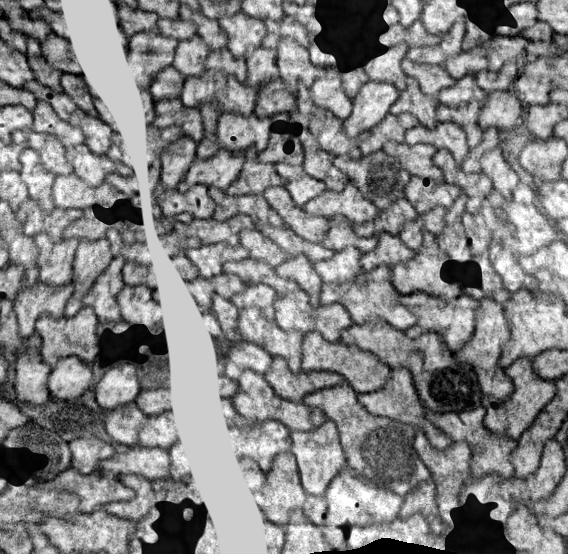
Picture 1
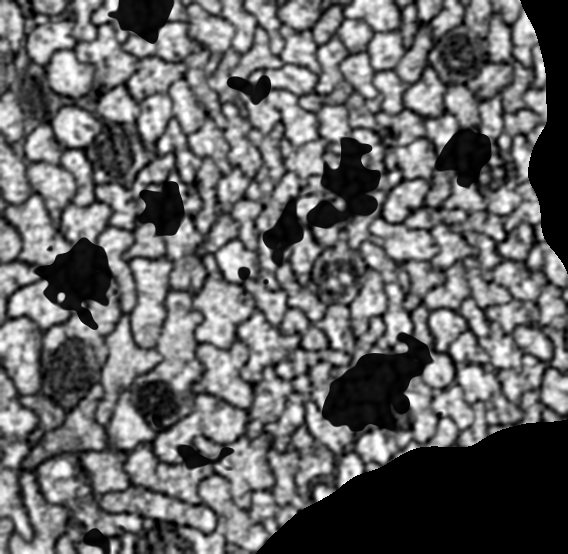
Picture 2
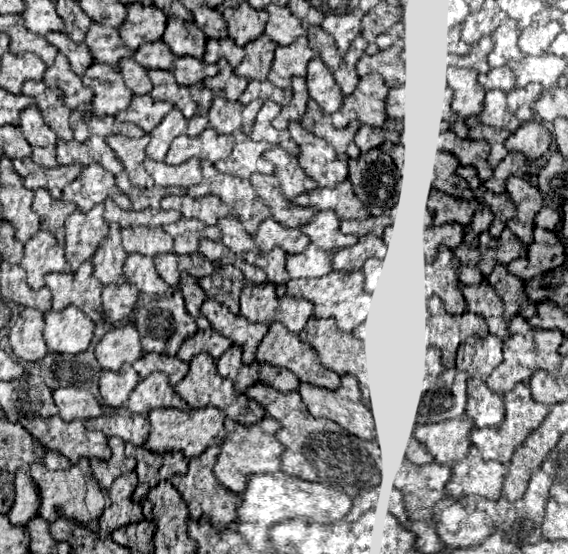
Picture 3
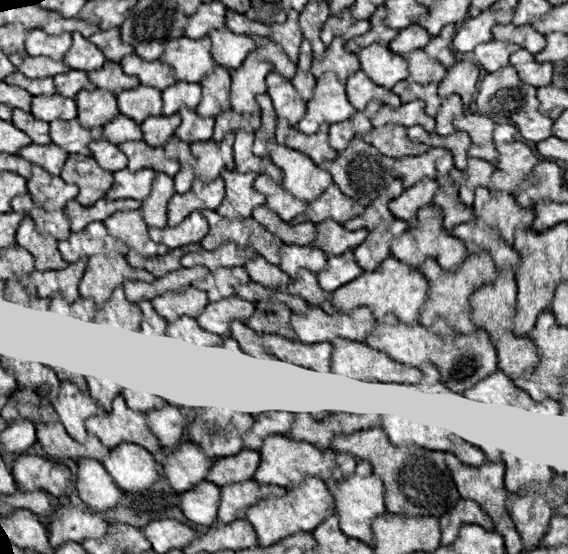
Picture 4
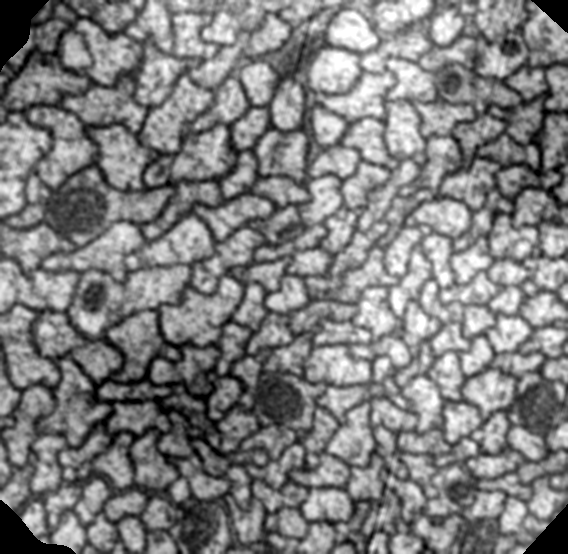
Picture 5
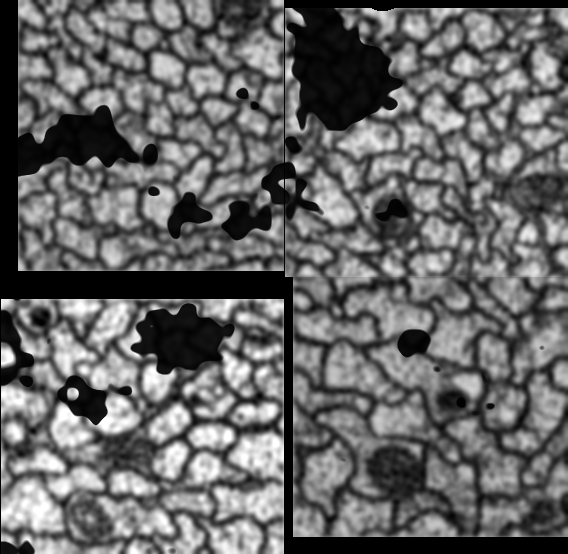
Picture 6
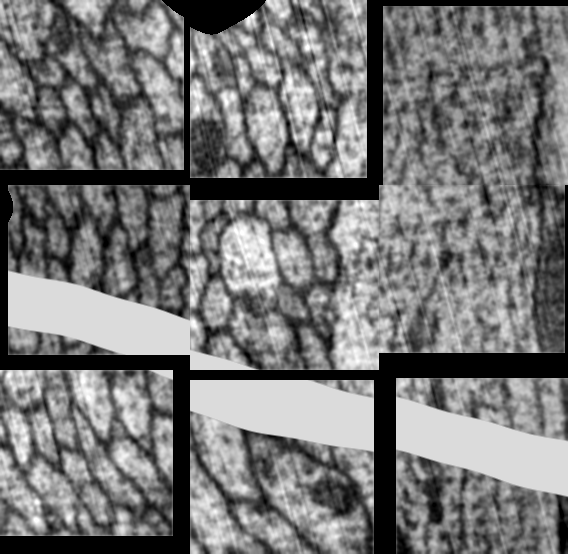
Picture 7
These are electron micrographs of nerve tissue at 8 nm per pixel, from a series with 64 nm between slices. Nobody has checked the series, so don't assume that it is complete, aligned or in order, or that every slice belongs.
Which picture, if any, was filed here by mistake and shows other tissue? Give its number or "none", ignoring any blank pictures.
7

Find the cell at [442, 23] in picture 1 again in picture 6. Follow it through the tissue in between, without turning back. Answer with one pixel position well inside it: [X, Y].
[452, 37]

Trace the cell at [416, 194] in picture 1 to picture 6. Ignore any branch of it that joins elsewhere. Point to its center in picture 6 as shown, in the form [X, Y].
[437, 234]

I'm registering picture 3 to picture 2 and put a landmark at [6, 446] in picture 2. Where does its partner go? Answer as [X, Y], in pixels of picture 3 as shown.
[395, 552]

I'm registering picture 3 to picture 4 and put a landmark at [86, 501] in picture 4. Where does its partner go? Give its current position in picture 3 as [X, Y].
[13, 350]

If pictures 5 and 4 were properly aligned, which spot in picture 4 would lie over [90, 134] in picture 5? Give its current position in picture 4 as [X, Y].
[375, 540]

